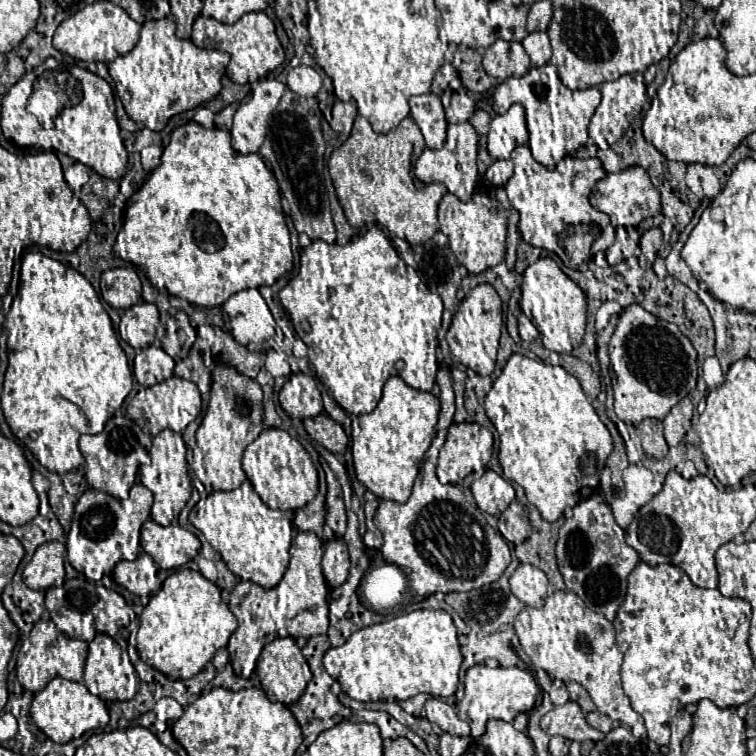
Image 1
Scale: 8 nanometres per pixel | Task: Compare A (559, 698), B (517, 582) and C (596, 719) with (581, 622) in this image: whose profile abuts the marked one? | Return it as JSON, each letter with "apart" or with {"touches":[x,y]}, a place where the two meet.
{"A":{"touches":[560,680]},"B":{"touches":[539,606]},"C":{"touches":[608,717]}}

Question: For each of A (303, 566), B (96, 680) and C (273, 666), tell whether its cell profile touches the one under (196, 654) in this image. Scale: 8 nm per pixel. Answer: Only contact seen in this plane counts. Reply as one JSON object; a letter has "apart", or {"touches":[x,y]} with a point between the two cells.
{"A":{"touches":[236,620]},"B":{"touches":[138,624]},"C":"apart"}

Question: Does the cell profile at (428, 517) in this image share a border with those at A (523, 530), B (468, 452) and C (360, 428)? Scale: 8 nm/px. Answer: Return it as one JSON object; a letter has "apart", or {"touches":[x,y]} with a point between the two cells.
{"A":{"touches":[502,535]},"B":{"touches":[437,462]},"C":{"touches":[422,459]}}

